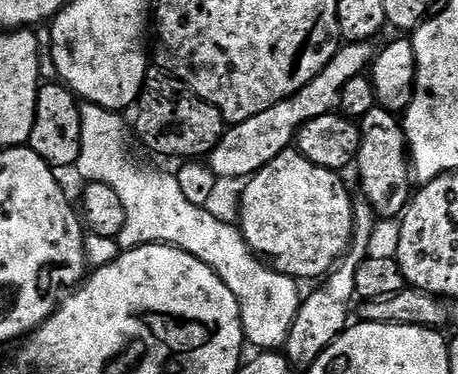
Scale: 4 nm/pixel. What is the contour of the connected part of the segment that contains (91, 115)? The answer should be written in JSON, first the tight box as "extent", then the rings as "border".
{"extent":[76,103,304,353],"border":[[[86,103],[82,107],[82,148],[76,164],[76,172],[78,171],[82,181],[112,185],[112,189],[116,189],[119,194],[120,202],[124,204],[124,229],[117,238],[119,248],[122,251],[131,251],[133,247],[143,247],[149,243],[166,243],[170,247],[179,247],[182,251],[192,253],[200,261],[204,261],[204,265],[208,265],[208,269],[212,269],[216,277],[220,277],[220,281],[228,285],[228,289],[232,289],[240,305],[245,342],[249,346],[251,343],[252,346],[258,347],[254,349],[262,353],[274,353],[285,348],[288,333],[292,333],[292,321],[296,321],[296,313],[304,298],[303,292],[298,292],[299,280],[267,267],[250,250],[241,230],[235,224],[233,227],[232,224],[217,219],[212,213],[213,210],[192,205],[192,201],[188,201],[188,197],[184,197],[184,192],[180,189],[177,174],[165,175],[162,171],[153,171],[152,168],[137,163],[130,152],[130,143],[126,140],[126,123],[122,118],[117,111]]]}

